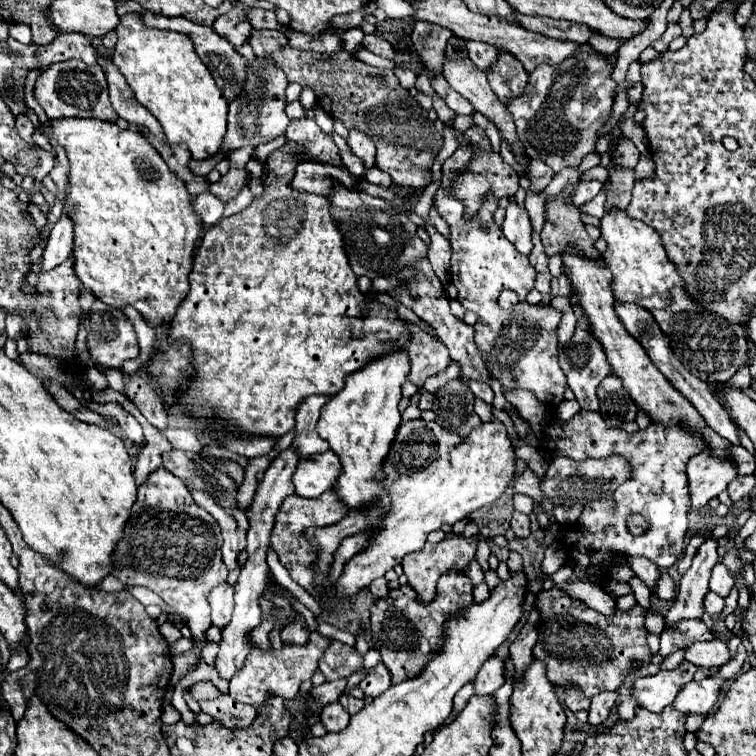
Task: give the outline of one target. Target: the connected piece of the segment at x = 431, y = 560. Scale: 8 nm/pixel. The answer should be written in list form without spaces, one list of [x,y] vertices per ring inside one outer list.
[[[448,537],[438,545],[426,543],[422,551],[416,551],[402,559],[404,575],[408,577],[410,587],[418,593],[418,599],[422,603],[432,601],[432,595],[436,595],[436,583],[444,571],[450,571],[450,569],[462,571],[476,557],[476,541],[478,541],[478,537],[468,537],[468,539],[466,537]]]

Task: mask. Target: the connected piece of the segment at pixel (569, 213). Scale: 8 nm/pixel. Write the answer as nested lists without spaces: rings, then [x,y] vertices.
[[[566,185],[560,195],[546,197],[546,223],[540,233],[546,255],[574,249],[574,255],[602,259],[602,253],[594,247],[594,239],[590,239],[580,221],[580,211],[572,203],[574,191],[576,185]]]

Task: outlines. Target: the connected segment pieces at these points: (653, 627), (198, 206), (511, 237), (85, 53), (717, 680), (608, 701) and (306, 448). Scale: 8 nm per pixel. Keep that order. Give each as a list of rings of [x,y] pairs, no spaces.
[[[650,609],[648,615],[646,615],[646,629],[656,633],[656,635],[660,635],[664,631],[664,615]]]
[[[202,193],[194,199],[194,209],[202,219],[204,227],[212,227],[214,223],[218,223],[222,219],[222,211],[224,211],[224,203],[214,197],[212,193]]]
[[[508,205],[502,223],[502,235],[516,247],[516,251],[530,255],[532,251],[532,223],[528,211],[522,205]]]
[[[72,33],[72,35],[56,35],[50,45],[40,45],[40,63],[44,63],[44,67],[66,59],[96,63],[96,51],[90,45],[90,39]]]
[[[740,644],[736,653],[736,659],[725,664],[714,677],[706,677],[702,681],[692,681],[680,695],[674,699],[674,709],[682,711],[684,715],[688,713],[702,713],[708,715],[712,707],[716,705],[716,699],[724,687],[724,683],[734,679],[740,671],[740,667],[746,661],[746,649]]]
[[[604,691],[604,693],[592,697],[592,709],[590,709],[590,715],[588,715],[588,723],[592,727],[598,727],[608,719],[612,707],[616,705],[616,697],[618,697],[618,693],[614,693],[614,691],[612,693]]]
[[[312,395],[312,397],[304,399],[304,403],[300,403],[300,407],[296,411],[296,437],[294,437],[294,443],[296,443],[296,449],[300,451],[302,459],[306,459],[308,455],[328,451],[328,443],[324,443],[324,439],[320,439],[320,435],[316,431],[320,409],[328,401],[330,401],[328,395]]]

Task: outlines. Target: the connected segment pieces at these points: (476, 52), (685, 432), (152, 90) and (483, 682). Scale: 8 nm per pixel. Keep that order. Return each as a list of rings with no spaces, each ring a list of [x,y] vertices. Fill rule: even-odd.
[[[466,41],[466,43],[468,43],[468,57],[478,69],[488,71],[498,61],[500,51],[496,51],[496,47],[488,43],[478,43],[478,41]]]
[[[578,411],[570,421],[556,421],[546,427],[548,439],[554,441],[556,449],[552,457],[564,455],[576,461],[584,459],[604,459],[608,455],[624,455],[632,463],[632,479],[622,483],[610,499],[592,501],[586,505],[578,519],[576,529],[568,529],[564,547],[570,549],[568,559],[576,565],[582,577],[590,577],[596,583],[602,583],[596,577],[602,563],[610,555],[644,555],[654,563],[662,563],[664,569],[674,565],[684,553],[684,539],[688,533],[688,509],[690,509],[690,491],[686,479],[686,463],[696,453],[708,447],[700,429],[680,427],[680,425],[662,425],[650,421],[646,429],[636,433],[626,433],[604,423],[600,413]],[[630,513],[640,513],[648,519],[650,531],[646,535],[632,535],[626,527],[626,517]]]
[[[124,15],[120,17],[118,27],[114,29],[118,35],[118,43],[112,55],[114,65],[120,69],[120,73],[126,77],[126,83],[134,91],[140,105],[144,105],[162,125],[166,141],[168,143],[186,143],[192,159],[200,161],[206,157],[212,157],[220,151],[224,135],[226,135],[226,117],[228,117],[228,101],[224,93],[216,87],[208,67],[200,61],[192,47],[192,39],[186,35],[176,35],[174,31],[160,31],[150,29],[144,23],[140,23],[138,15]]]
[[[492,657],[480,669],[474,681],[474,689],[478,695],[490,695],[502,685],[504,685],[504,661],[500,657]]]

